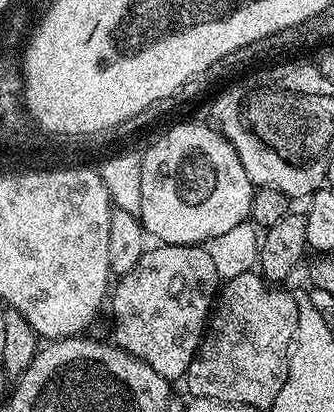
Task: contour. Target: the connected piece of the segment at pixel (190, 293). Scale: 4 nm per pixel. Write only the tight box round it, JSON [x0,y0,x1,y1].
[109,244,221,383]

